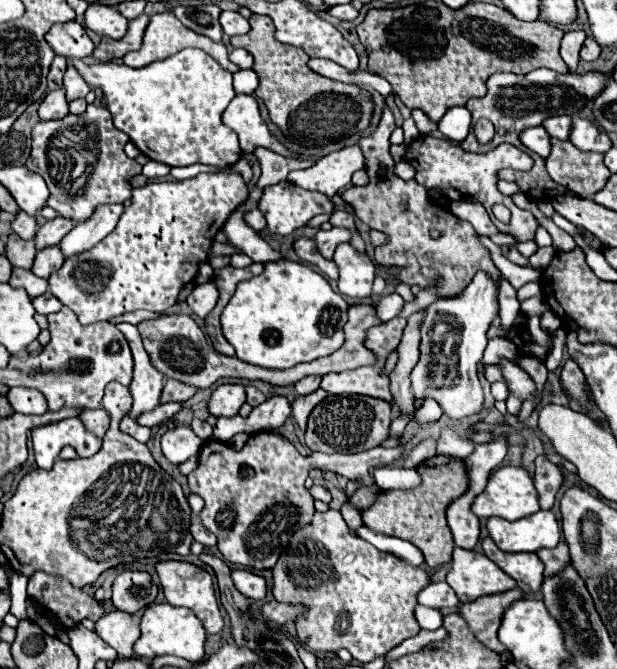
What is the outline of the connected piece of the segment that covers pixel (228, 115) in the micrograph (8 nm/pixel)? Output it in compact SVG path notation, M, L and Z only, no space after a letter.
M236 94L232 98L232 102L228 104L228 108L224 110L222 122L238 134L240 148L244 152L252 152L256 146L264 146L282 156L294 156L278 140L272 138L272 134L268 132L268 126L264 124L264 120L260 116L254 96Z

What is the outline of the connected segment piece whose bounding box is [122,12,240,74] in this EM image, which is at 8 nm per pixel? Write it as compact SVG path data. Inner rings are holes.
M164 12L164 14L154 14L154 16L150 16L150 24L148 24L148 28L146 28L146 32L144 32L144 44L142 44L142 48L136 50L136 52L128 52L122 60L124 60L126 66L142 68L142 66L148 66L148 64L152 64L152 62L156 62L156 60L164 60L164 58L168 58L168 56L172 56L172 54L184 50L184 48L190 48L190 46L202 48L202 50L208 52L212 58L216 58L222 68L226 68L226 70L232 72L232 74L240 70L236 64L232 64L232 62L228 60L228 52L226 52L226 48L224 48L222 42L212 42L212 40L206 38L206 36L198 36L196 32L188 30L172 12Z

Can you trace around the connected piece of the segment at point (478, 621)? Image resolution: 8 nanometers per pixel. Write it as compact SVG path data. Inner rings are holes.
M508 590L502 594L490 594L490 596L482 596L476 598L474 602L466 602L458 606L458 614L466 620L468 628L476 634L476 638L490 650L494 652L504 652L506 648L502 648L502 644L498 644L496 632L498 632L498 624L502 618L502 612L506 610L506 606L510 606L510 602L522 598L522 590Z

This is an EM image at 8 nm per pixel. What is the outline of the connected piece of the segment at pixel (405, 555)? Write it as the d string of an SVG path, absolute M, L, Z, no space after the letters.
M362 526L362 528L358 530L358 536L364 538L366 542L370 542L372 546L376 546L378 550L388 552L388 554L394 554L396 558L400 558L402 562L406 562L406 564L410 564L410 566L422 566L422 564L424 564L422 552L420 552L414 544L410 544L410 542L406 542L406 540L390 538L390 536L386 536L386 534L374 534L374 532L370 532L366 526Z

